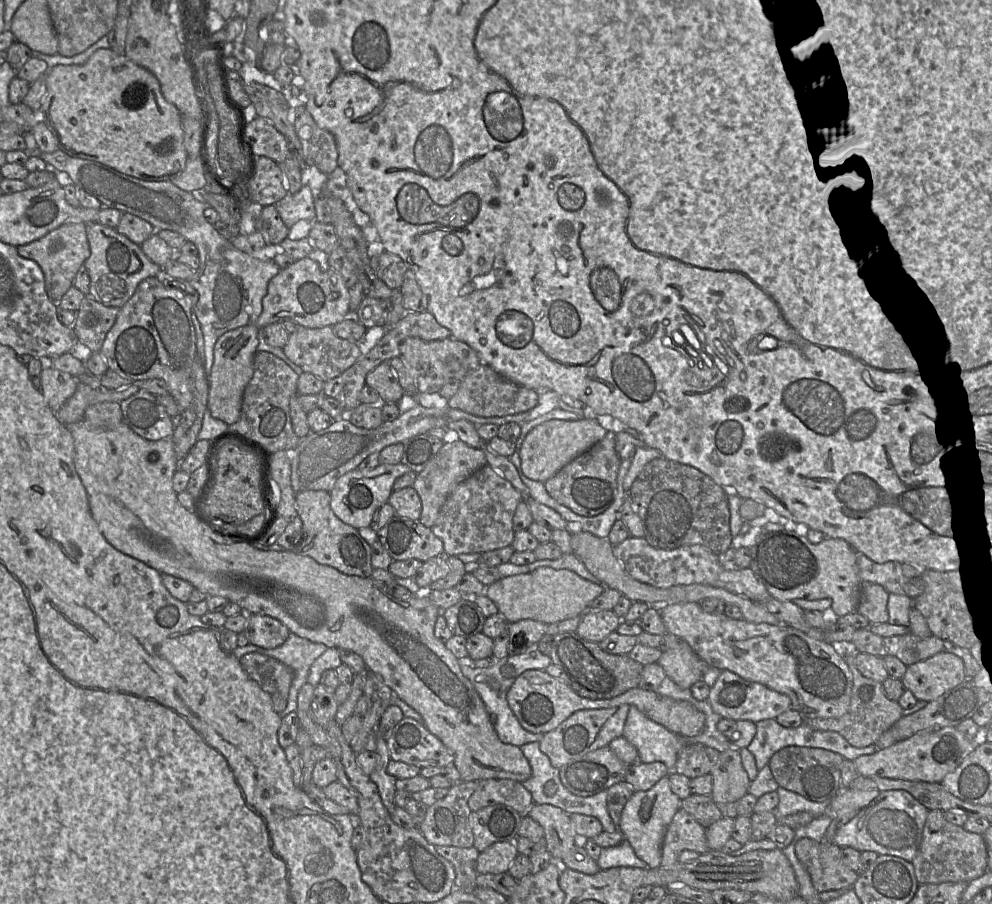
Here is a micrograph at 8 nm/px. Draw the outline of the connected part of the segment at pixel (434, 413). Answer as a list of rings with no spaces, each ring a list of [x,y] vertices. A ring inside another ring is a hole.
[[[417,405],[400,414],[392,422],[383,422],[377,428],[365,429],[357,427],[348,420],[334,421],[328,428],[313,432],[300,438],[295,447],[295,458],[291,467],[291,483],[298,493],[306,490],[326,490],[330,492],[336,481],[344,474],[358,468],[359,464],[370,454],[379,453],[383,448],[426,434],[432,429],[448,429],[452,421],[466,420],[466,412],[450,407],[425,408]]]

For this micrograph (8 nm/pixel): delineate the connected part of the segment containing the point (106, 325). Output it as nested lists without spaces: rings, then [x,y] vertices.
[[[86,295],[77,311],[73,330],[80,344],[98,353],[105,337],[114,325],[119,307],[108,307]]]

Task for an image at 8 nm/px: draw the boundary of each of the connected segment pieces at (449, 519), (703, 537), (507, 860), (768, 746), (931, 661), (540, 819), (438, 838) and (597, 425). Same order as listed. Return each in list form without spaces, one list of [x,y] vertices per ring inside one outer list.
[[[488,464],[457,486],[442,506],[432,532],[443,542],[445,556],[484,553],[511,546],[513,516],[522,494]]]
[[[665,457],[648,462],[634,480],[629,495],[632,508],[641,519],[645,540],[653,547],[673,550],[686,545],[702,545],[715,554],[722,554],[732,546],[728,493],[697,468]]]
[[[497,842],[479,853],[476,869],[478,874],[498,874],[508,872],[513,860],[518,856],[514,842]]]
[[[766,719],[755,723],[757,732],[752,742],[748,746],[748,750],[754,755],[757,769],[760,770],[764,766],[768,766],[770,758],[780,749],[786,746],[802,746],[810,748],[822,748],[841,754],[845,759],[855,760],[862,755],[870,755],[876,753],[878,749],[875,744],[863,748],[852,746],[841,734],[836,731],[814,730],[802,724],[796,728],[787,728],[780,725],[776,719]]]
[[[942,651],[907,666],[902,683],[918,700],[931,702],[967,677],[962,659],[951,652]]]
[[[534,803],[527,815],[543,827],[546,850],[556,862],[579,841],[570,815],[561,808]]]
[[[461,781],[449,788],[445,797],[427,807],[418,829],[430,844],[460,848],[473,846],[468,800],[478,782]]]
[[[595,416],[578,420],[548,420],[531,429],[518,450],[521,470],[528,478],[544,483],[560,469],[604,438],[611,428]]]

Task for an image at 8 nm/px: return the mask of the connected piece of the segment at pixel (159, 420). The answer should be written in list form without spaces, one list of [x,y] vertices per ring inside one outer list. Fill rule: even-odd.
[[[139,390],[120,403],[123,422],[136,434],[150,441],[171,438],[174,418],[158,403],[155,395]]]

